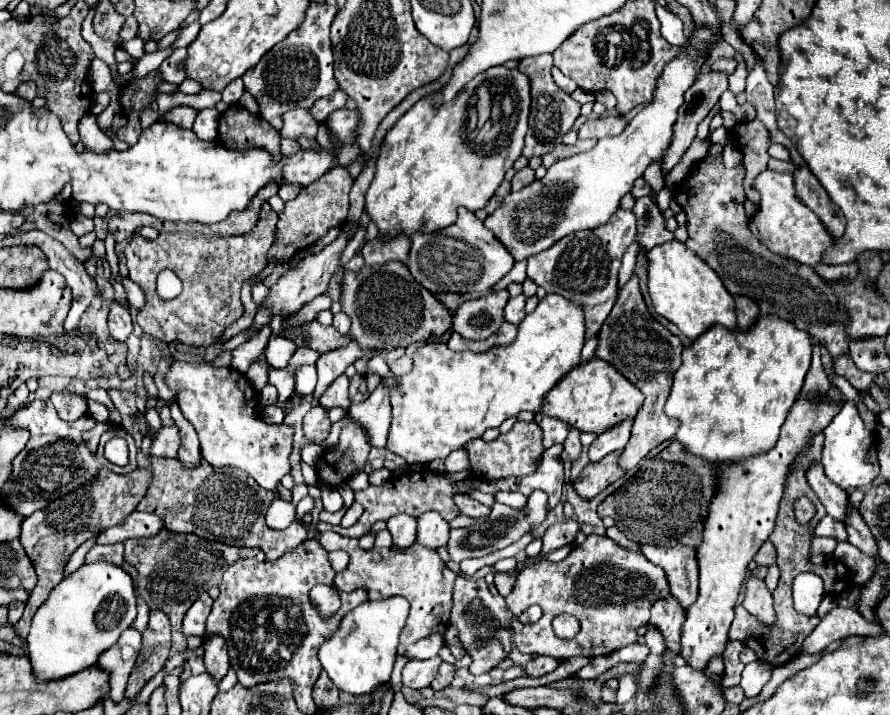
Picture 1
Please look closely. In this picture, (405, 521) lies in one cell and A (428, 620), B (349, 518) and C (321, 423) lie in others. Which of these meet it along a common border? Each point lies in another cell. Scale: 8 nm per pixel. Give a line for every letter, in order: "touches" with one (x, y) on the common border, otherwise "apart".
A: touches (403, 547)
B: apart
C: apart

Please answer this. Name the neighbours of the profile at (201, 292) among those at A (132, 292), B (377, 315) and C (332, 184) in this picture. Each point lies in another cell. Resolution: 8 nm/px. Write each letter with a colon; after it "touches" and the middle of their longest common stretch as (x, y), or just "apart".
A: touches (141, 289)
B: apart
C: touches (270, 249)

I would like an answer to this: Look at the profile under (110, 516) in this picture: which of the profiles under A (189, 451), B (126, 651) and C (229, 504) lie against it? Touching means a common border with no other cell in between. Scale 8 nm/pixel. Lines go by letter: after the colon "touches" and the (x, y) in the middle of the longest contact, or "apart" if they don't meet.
A: apart
B: apart
C: touches (147, 488)

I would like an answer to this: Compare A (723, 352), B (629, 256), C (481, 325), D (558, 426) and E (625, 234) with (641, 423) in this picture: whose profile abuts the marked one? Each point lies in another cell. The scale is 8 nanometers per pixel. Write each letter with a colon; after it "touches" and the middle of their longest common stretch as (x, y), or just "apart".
A: touches (669, 392)
B: touches (627, 281)
C: apart
D: apart
E: touches (609, 312)

